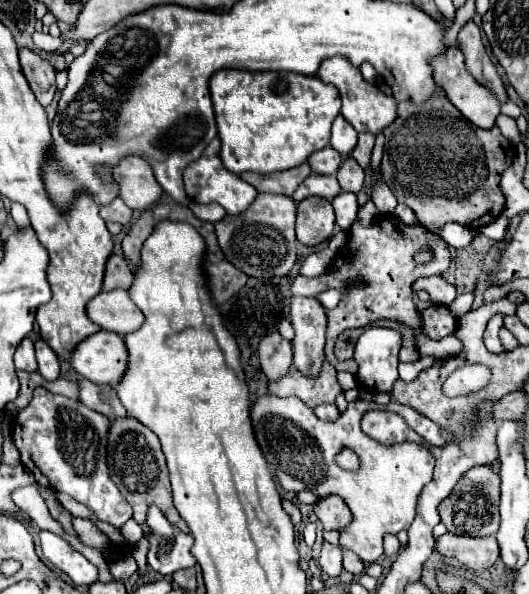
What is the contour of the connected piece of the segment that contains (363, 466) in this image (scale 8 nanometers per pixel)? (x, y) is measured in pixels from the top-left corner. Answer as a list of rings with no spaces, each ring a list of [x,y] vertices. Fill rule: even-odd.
[[[262,395],[252,403],[250,409],[254,437],[270,465],[270,471],[276,475],[278,485],[290,493],[308,489],[318,495],[328,495],[328,493],[340,495],[352,511],[350,525],[340,533],[340,547],[354,551],[366,565],[380,559],[382,539],[386,533],[396,535],[398,531],[408,529],[412,525],[416,517],[418,495],[422,493],[424,485],[432,481],[432,469],[434,469],[434,457],[430,455],[428,449],[420,445],[402,443],[386,447],[370,439],[360,429],[360,421],[364,413],[372,409],[386,409],[402,415],[410,429],[414,429],[424,441],[436,447],[460,443],[468,435],[468,431],[472,437],[478,427],[478,423],[470,423],[466,425],[466,433],[460,435],[452,429],[442,429],[442,425],[430,421],[428,417],[422,417],[416,409],[400,405],[394,399],[390,399],[388,405],[352,401],[348,409],[338,417],[338,421],[318,419],[314,411],[308,405],[304,405],[298,397]],[[342,447],[350,447],[358,455],[360,459],[358,471],[346,471],[340,465],[336,465],[336,455],[342,451]]]

